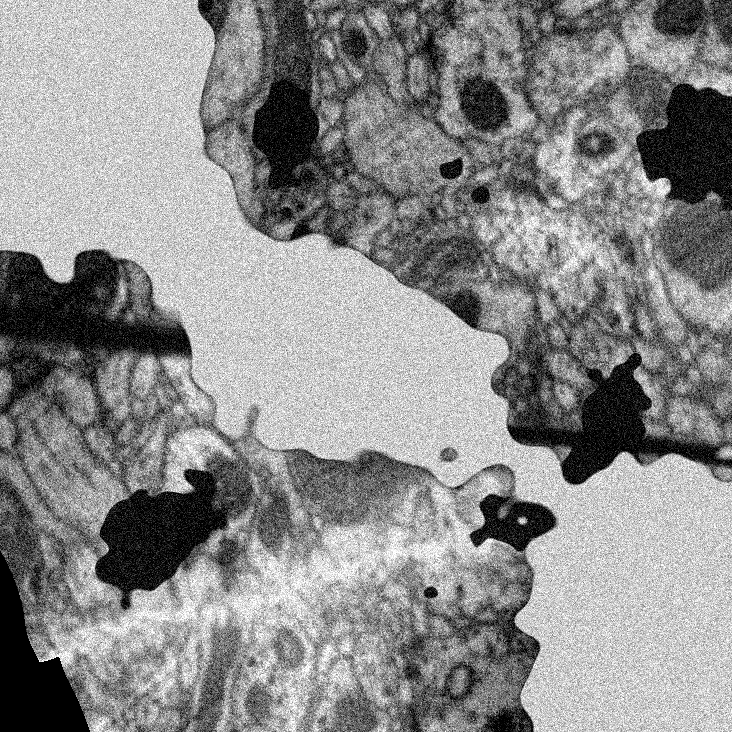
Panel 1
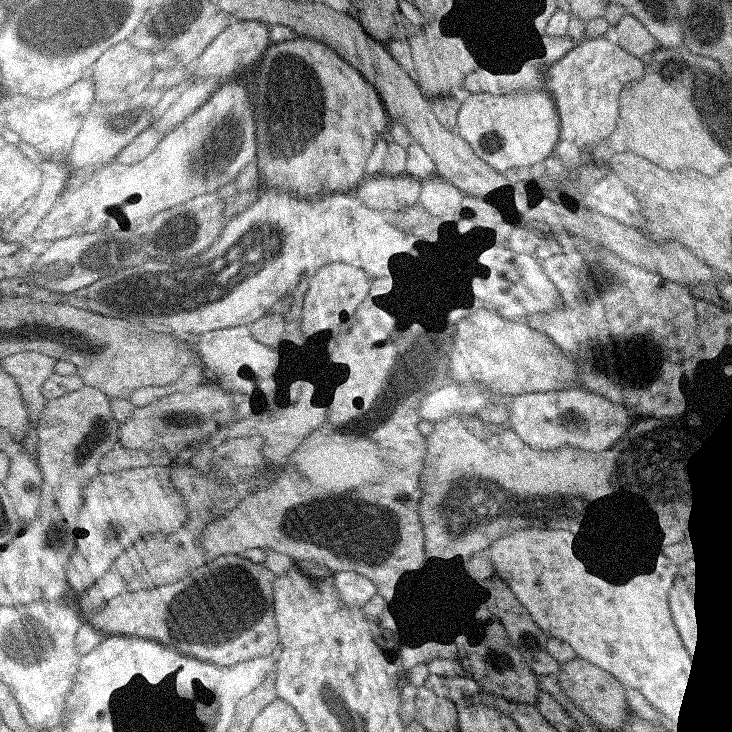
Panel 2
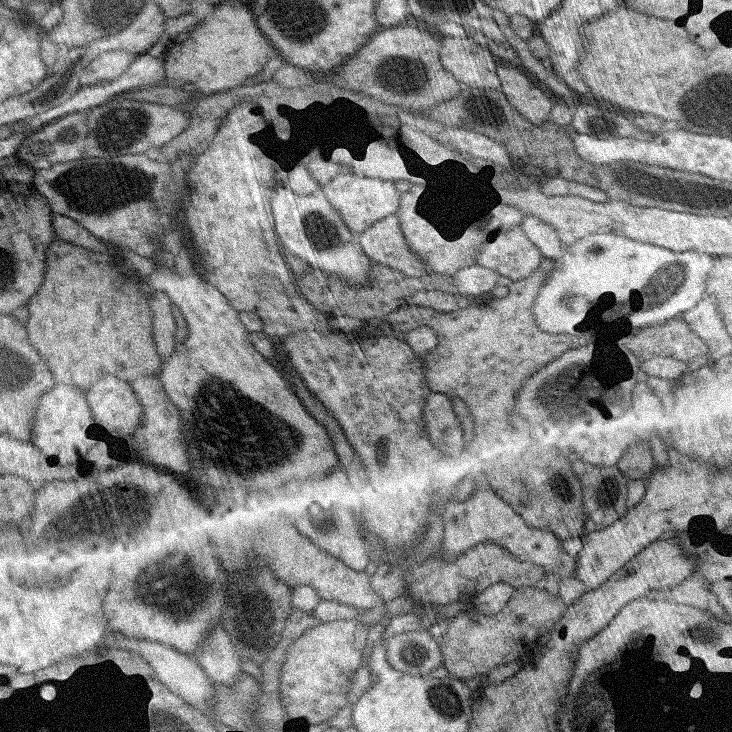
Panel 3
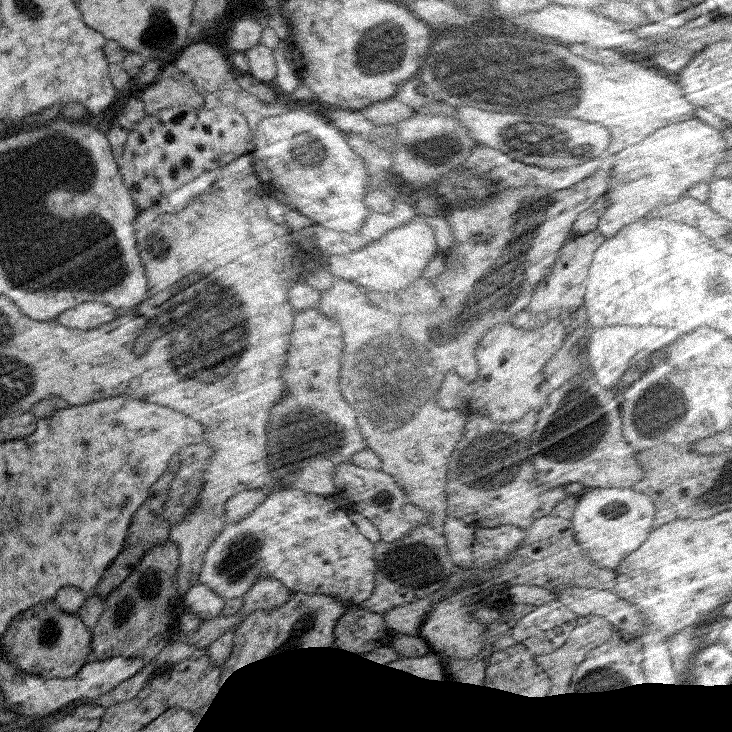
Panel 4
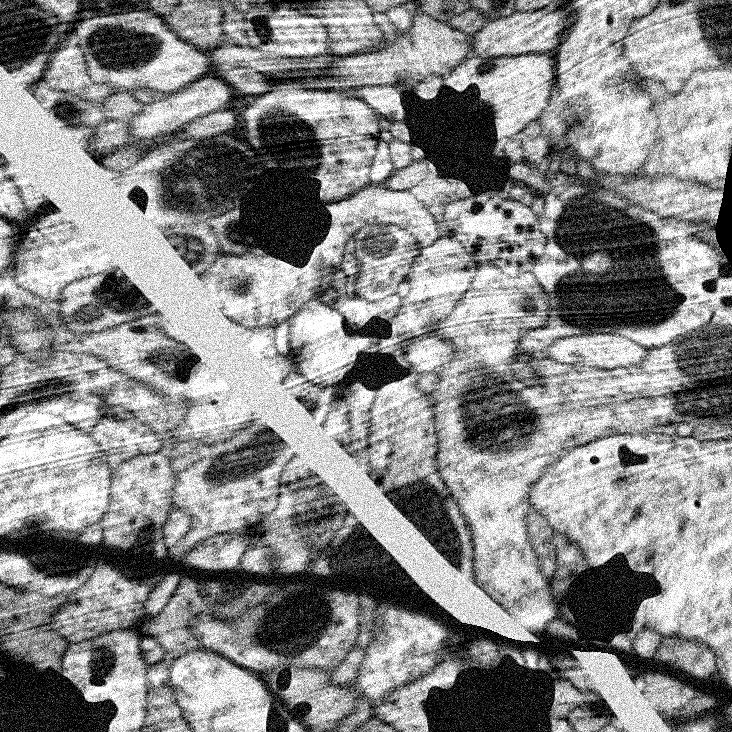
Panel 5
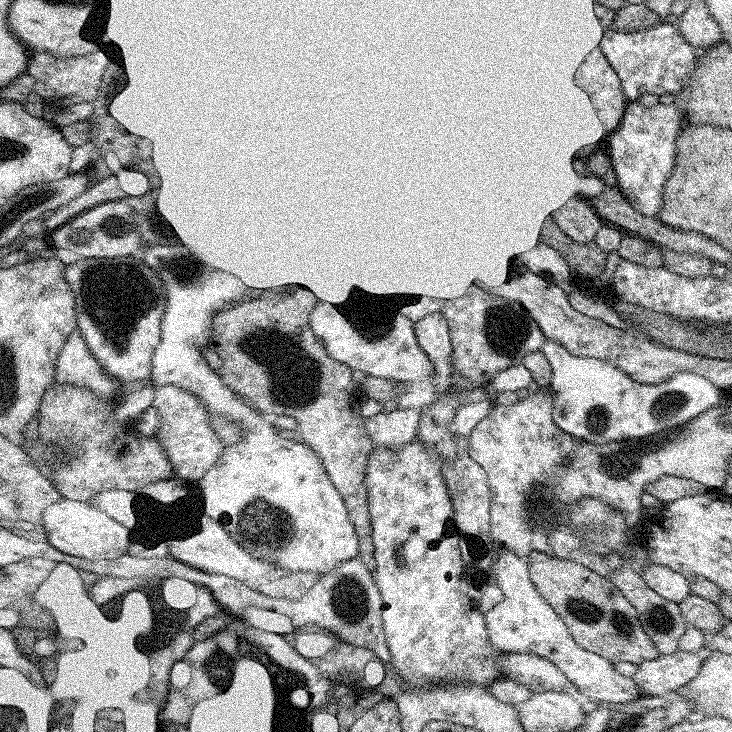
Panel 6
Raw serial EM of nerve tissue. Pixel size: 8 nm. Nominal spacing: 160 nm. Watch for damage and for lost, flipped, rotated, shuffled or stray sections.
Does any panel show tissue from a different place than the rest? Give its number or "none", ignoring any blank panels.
1

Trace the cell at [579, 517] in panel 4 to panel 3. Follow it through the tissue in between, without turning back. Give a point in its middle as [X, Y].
[45, 599]

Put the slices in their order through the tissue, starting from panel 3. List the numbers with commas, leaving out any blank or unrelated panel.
3, 6, 2, 5, 4

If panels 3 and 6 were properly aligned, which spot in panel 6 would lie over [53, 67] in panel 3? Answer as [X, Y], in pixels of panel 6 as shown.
[79, 157]

